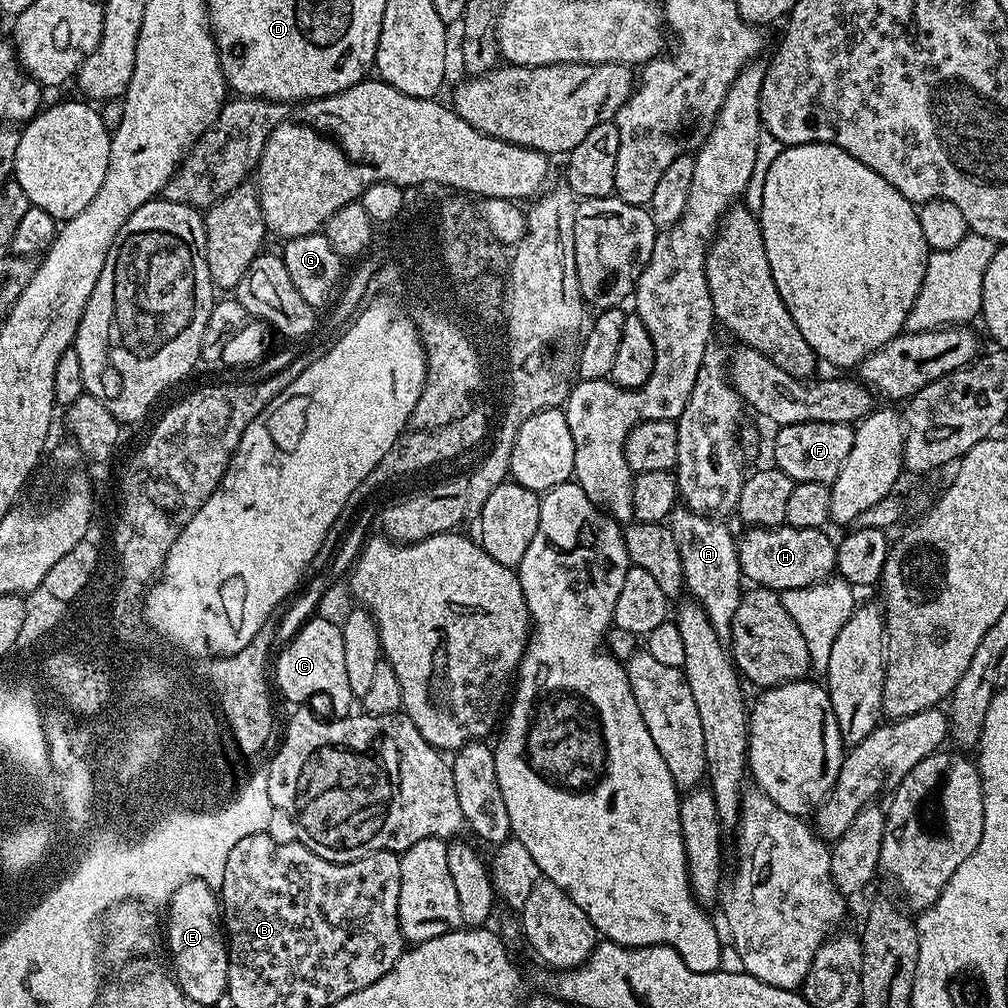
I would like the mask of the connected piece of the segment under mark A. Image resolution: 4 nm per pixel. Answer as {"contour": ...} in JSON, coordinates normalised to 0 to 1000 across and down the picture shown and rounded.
{"contour":[[[673,502],[665,513],[665,523],[669,538],[673,538],[673,550],[677,550],[677,569],[682,590],[700,605],[704,621],[712,633],[722,637],[726,633],[728,605],[736,590],[736,568],[732,558],[731,533],[721,524],[721,519],[713,515],[686,508],[684,504]]]}

